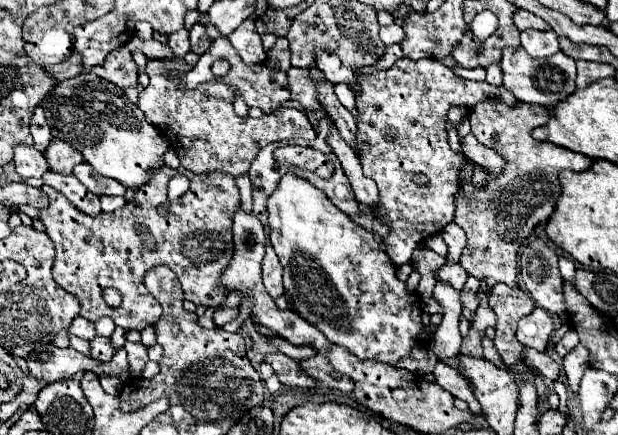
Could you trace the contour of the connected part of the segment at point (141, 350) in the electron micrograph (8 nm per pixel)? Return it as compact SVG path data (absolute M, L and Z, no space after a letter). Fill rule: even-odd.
M127 341L125 343L125 351L129 355L129 367L131 367L133 375L141 375L145 363L149 361L147 359L147 347L143 343L131 343L131 341Z

